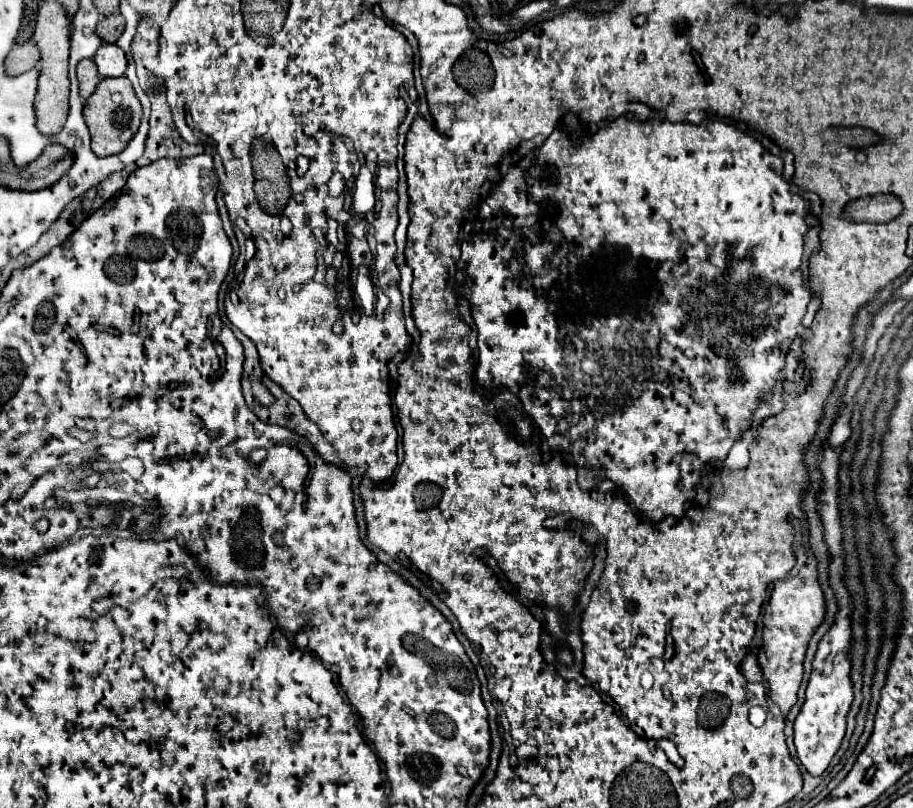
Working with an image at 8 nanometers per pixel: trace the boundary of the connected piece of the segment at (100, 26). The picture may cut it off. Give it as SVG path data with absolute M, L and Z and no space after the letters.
M115 13L115 15L107 15L101 17L97 23L97 35L105 41L105 43L115 43L119 39L119 35L125 29L125 19L123 15Z

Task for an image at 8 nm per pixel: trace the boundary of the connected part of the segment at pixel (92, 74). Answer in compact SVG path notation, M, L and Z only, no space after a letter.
M83 59L77 65L77 79L79 79L79 93L83 99L91 97L97 83L99 83L99 73L97 73L97 65L93 59Z

